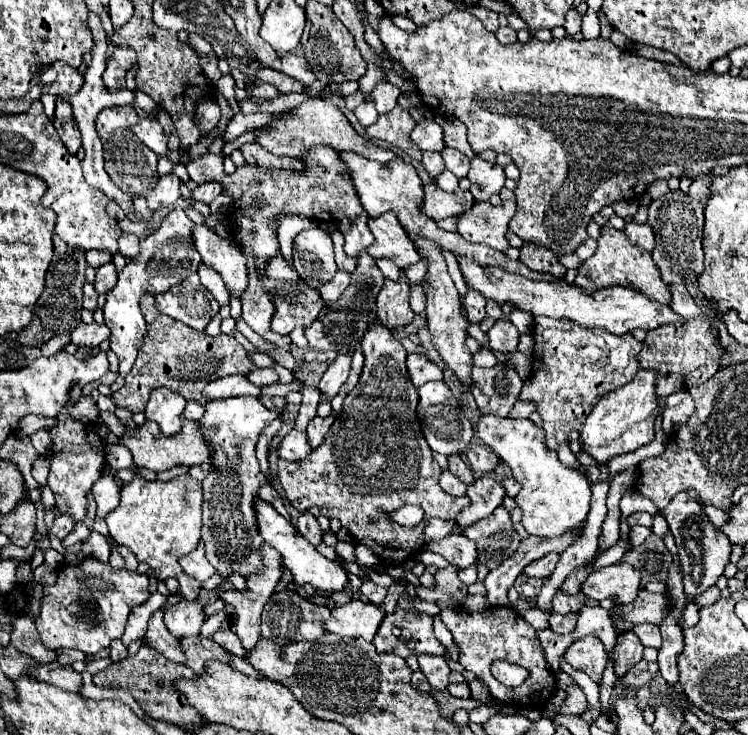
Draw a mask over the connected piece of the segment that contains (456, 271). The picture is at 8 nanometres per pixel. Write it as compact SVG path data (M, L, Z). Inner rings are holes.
M447 250L443 251L443 256L447 264L449 274L458 290L460 301L462 301L464 295L467 293L469 287L465 283L463 276L460 272L459 265L457 263L455 255Z

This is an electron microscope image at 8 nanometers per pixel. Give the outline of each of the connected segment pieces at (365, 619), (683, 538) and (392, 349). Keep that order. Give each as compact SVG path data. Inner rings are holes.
M352 599L350 603L332 609L332 617L326 623L326 631L336 633L340 637L360 637L372 643L384 615L384 609L380 609L378 605Z
M678 493L670 505L662 511L662 515L668 521L668 527L676 539L678 555L682 563L682 575L684 575L684 591L688 597L700 595L704 589L716 585L718 577L724 573L724 567L730 561L732 543L730 539L708 519L704 509L686 493Z
M378 319L368 323L368 329L362 337L362 351L364 351L364 369L360 375L360 381L356 387L348 393L342 415L334 421L330 431L324 437L324 443L316 447L308 457L300 461L278 461L278 479L284 487L288 503L296 511L308 511L310 507L318 507L320 515L328 519L338 519L344 529L350 531L350 535L356 539L356 543L366 545L372 549L372 553L384 561L386 565L402 565L408 559L416 559L424 545L426 535L424 527L428 525L430 517L438 519L456 519L456 515L470 505L470 501L464 497L452 497L450 493L444 493L438 485L440 479L440 467L432 459L432 451L422 435L420 421L418 421L418 389L412 385L408 377L406 367L406 349L400 341L394 339L392 329L384 327ZM414 503L424 509L424 519L416 527L402 527L396 521L390 519L388 513L398 511L400 507Z

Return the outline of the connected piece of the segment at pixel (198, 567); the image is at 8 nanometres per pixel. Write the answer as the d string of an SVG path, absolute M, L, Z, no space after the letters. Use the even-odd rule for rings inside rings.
M202 539L198 543L196 551L192 551L192 553L184 555L184 559L180 559L180 565L182 565L184 573L188 573L190 577L194 577L198 581L206 581L206 579L210 579L216 573L216 569L206 561L204 541Z

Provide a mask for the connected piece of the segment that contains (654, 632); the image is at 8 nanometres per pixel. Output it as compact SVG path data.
M650 623L636 625L632 631L640 637L640 641L642 641L644 647L652 647L655 649L661 647L662 637L658 625L650 625Z

